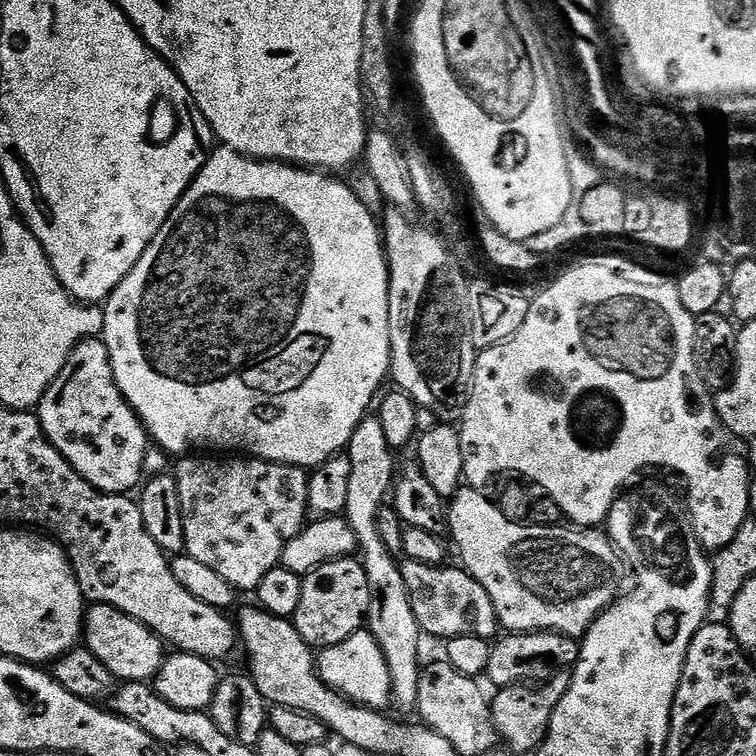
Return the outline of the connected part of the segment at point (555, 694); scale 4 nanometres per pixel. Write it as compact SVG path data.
M561 670L552 679L541 683L539 686L526 684L512 684L509 688L502 688L491 697L492 717L496 727L497 737L508 743L512 752L535 753L536 749L544 743L548 737L550 718L558 706L560 699L568 693L568 687L572 681L567 671Z

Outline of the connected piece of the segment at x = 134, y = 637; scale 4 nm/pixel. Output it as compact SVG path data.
M92 604L85 611L82 640L89 650L92 651L94 658L98 658L98 662L102 662L106 666L106 670L110 670L110 674L114 674L117 681L120 682L155 681L156 675L159 674L160 667L164 665L166 659L166 645L164 641L160 637L155 636L142 622L122 614L114 606Z

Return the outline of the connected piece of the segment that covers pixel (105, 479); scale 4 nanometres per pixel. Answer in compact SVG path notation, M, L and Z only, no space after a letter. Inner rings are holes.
M103 339L83 340L74 349L55 382L44 391L38 415L48 441L66 462L70 462L75 472L90 482L90 486L99 492L113 494L128 494L131 488L141 487L150 437L116 385L110 354Z

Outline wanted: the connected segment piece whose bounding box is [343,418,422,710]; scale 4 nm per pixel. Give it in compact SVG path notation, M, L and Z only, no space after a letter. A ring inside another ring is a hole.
M378 418L364 419L354 430L346 454L350 458L350 491L343 515L354 530L366 578L370 578L372 597L366 628L378 642L390 666L393 701L412 710L416 708L418 702L418 682L422 671L422 659L420 660L422 633L414 618L414 610L410 610L410 594L406 594L406 582L402 582L397 557L382 542L382 534L378 534L380 510L389 499L398 471L398 463L396 464L395 458L392 457L395 456L394 449L386 442L382 422Z

